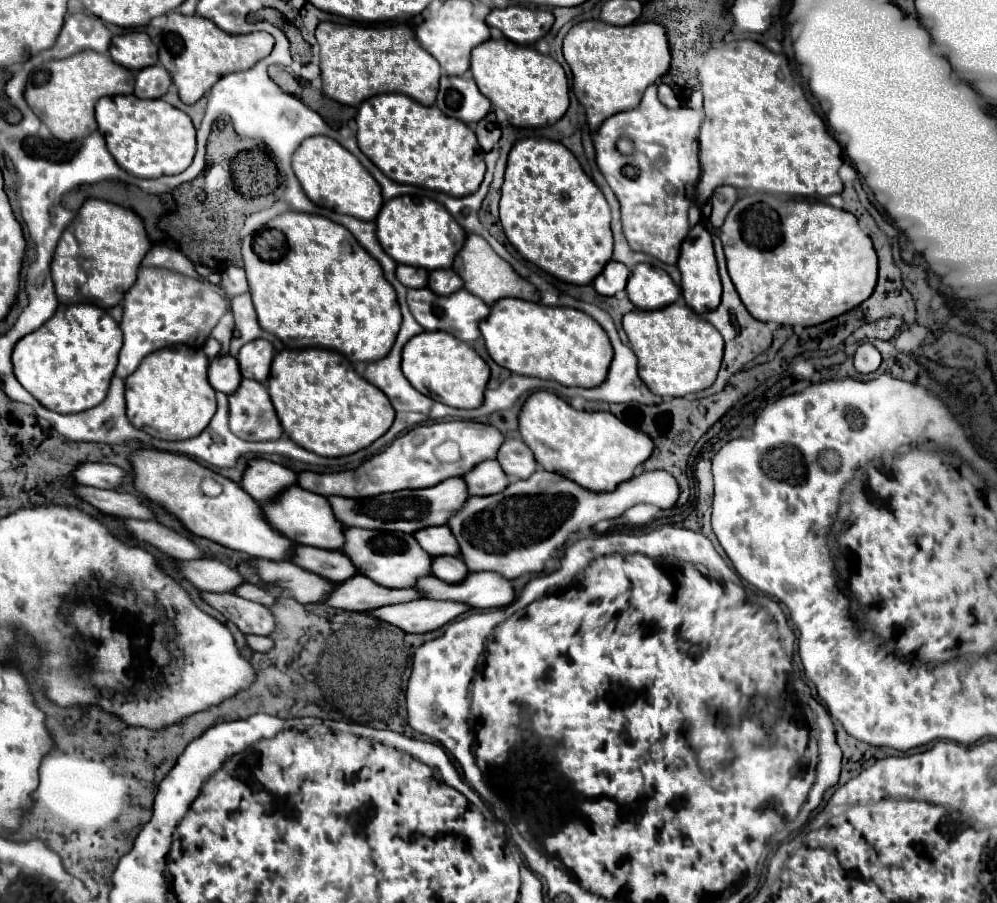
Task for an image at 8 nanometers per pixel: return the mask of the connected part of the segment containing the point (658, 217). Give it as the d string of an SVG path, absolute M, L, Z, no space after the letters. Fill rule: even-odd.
M651 84L643 100L637 108L617 112L611 118L607 118L595 132L593 132L593 146L595 146L595 162L603 176L607 178L611 190L615 192L619 204L621 204L621 224L623 234L629 242L629 246L637 252L651 254L653 258L665 262L665 264L677 264L681 242L685 240L689 232L689 220L687 210L691 202L695 200L695 184L699 180L699 126L705 120L705 114L701 110L691 108L677 108L671 110L663 106L657 100L657 84ZM627 138L633 142L633 154L621 154L617 150L617 140Z

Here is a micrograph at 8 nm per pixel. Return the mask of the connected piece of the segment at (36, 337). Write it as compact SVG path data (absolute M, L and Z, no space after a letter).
M59 304L55 316L21 338L13 350L13 368L23 388L45 408L59 414L89 410L107 396L121 350L121 328L95 304Z

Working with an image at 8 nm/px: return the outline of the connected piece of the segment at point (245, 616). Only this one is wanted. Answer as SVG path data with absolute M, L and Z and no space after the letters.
M201 592L201 598L203 602L219 610L227 620L231 620L243 634L269 634L275 626L275 620L267 606L243 600L229 592Z

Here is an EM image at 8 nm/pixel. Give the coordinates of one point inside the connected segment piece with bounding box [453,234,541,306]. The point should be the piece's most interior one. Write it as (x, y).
(487, 275)

